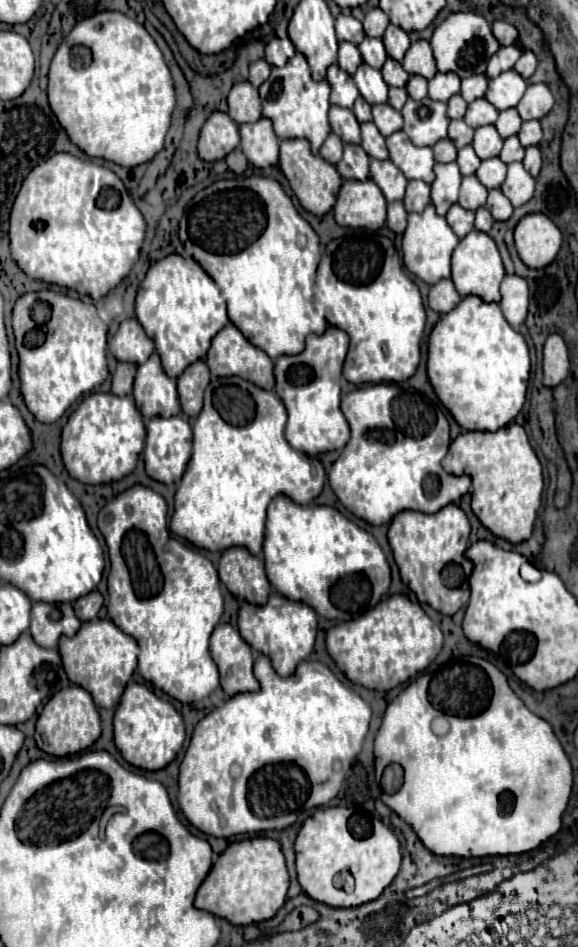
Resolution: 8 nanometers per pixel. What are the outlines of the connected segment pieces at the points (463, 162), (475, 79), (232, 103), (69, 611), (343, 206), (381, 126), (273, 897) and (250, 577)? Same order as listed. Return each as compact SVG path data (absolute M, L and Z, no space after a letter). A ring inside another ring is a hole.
M472 146L460 148L456 162L458 162L458 166L460 166L460 174L462 174L462 176L474 174L474 172L478 170L478 166L480 166L480 158L476 156L476 152L474 152Z
M472 76L472 78L464 78L462 80L462 92L460 96L466 102L474 102L478 98L484 98L484 92L488 88L488 78L486 76Z
M238 82L228 94L228 116L236 124L256 122L262 118L262 106L258 90L250 82Z
M32 604L32 638L44 648L56 648L60 636L74 636L82 622L74 614L72 604Z
M344 180L334 206L334 218L340 226L380 230L386 222L386 198L372 180Z
M388 104L372 106L372 116L374 116L374 124L382 136L390 136L390 134L402 130L402 114L398 110L392 110L392 106L388 106Z
M250 838L230 844L228 850L220 854L208 878L200 884L194 906L214 916L226 918L236 926L248 926L276 916L286 902L286 892L288 870L280 844L272 838Z
M228 548L222 552L218 578L230 594L242 602L264 606L270 596L270 582L262 558L248 554L244 548Z

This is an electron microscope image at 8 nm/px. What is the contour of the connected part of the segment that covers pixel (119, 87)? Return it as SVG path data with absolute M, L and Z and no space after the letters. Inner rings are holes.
M100 12L78 22L58 46L50 64L48 102L70 140L90 158L104 158L120 166L138 166L152 160L164 148L164 136L174 110L174 84L160 48L142 24L122 12ZM78 44L92 52L92 62L84 68L74 68L70 58L72 46Z

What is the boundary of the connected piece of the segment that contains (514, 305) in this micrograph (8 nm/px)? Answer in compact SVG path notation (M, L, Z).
M506 276L500 284L500 308L512 328L518 328L528 316L528 284L520 276Z

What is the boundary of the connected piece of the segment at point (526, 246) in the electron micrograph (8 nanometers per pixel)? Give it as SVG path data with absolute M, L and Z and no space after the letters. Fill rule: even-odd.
M528 214L518 222L514 242L526 266L546 268L562 246L562 232L544 214Z

